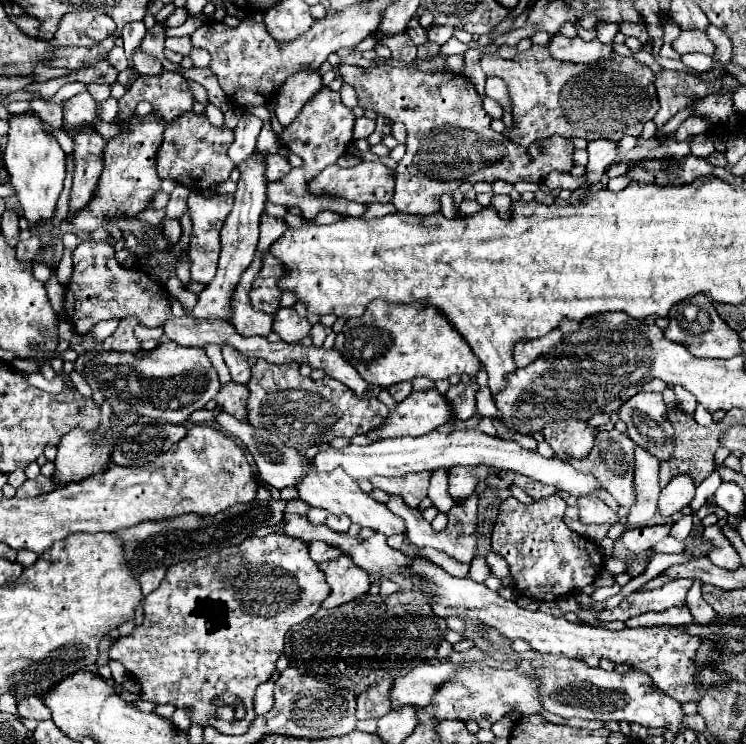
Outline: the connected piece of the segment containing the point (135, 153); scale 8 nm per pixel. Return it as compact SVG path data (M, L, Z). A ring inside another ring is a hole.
M133 112L127 122L117 118L115 124L121 126L121 134L113 136L105 146L105 168L99 178L95 194L97 200L91 200L91 204L78 212L71 222L75 232L91 232L97 228L97 222L103 222L105 218L121 220L121 216L127 216L129 220L119 224L125 236L125 248L137 252L137 256L143 258L149 250L167 250L165 238L153 230L145 230L145 224L137 220L137 214L149 208L151 196L161 190L161 178L155 174L155 150L159 148L159 142L163 138L165 124L155 112L149 112L147 116ZM149 240L155 242L155 248L147 244Z

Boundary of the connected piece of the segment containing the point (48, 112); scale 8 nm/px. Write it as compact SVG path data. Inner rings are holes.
M33 100L37 102L37 110L39 110L39 118L43 118L45 124L49 124L53 130L59 128L59 124L63 124L63 108L43 102L43 100Z

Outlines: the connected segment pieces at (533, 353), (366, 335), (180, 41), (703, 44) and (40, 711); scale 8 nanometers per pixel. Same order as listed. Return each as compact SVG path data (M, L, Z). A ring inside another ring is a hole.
M555 328L549 334L545 334L543 338L517 343L515 352L513 352L513 360L515 360L517 368L525 368L531 362L535 362L537 358L541 358L543 354L547 354L551 348L555 348L561 342L561 338L563 338L563 332L559 328Z
M379 300L371 302L363 316L347 320L335 350L355 366L363 380L383 388L417 376L431 380L447 380L451 374L475 376L481 366L459 332L445 318L439 318L431 306L395 306Z
M187 36L187 38L167 38L165 46L167 46L169 50L173 50L173 52L183 54L183 56L189 56L189 52L193 50L193 44L191 44L189 36Z
M689 30L689 32L681 32L679 38L671 44L675 52L679 54L687 54L687 52L703 52L703 54L713 54L715 46L713 42L707 38L707 34L699 34L699 30Z
M37 696L17 698L17 708L23 718L35 718L35 720L49 720L51 718L49 708Z

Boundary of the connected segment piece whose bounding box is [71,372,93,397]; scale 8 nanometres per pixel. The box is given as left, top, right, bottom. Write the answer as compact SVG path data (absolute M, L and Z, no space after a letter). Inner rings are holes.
M73 372L71 375L72 381L76 389L85 397L92 397L93 391L90 386L87 384L85 378L77 372Z

